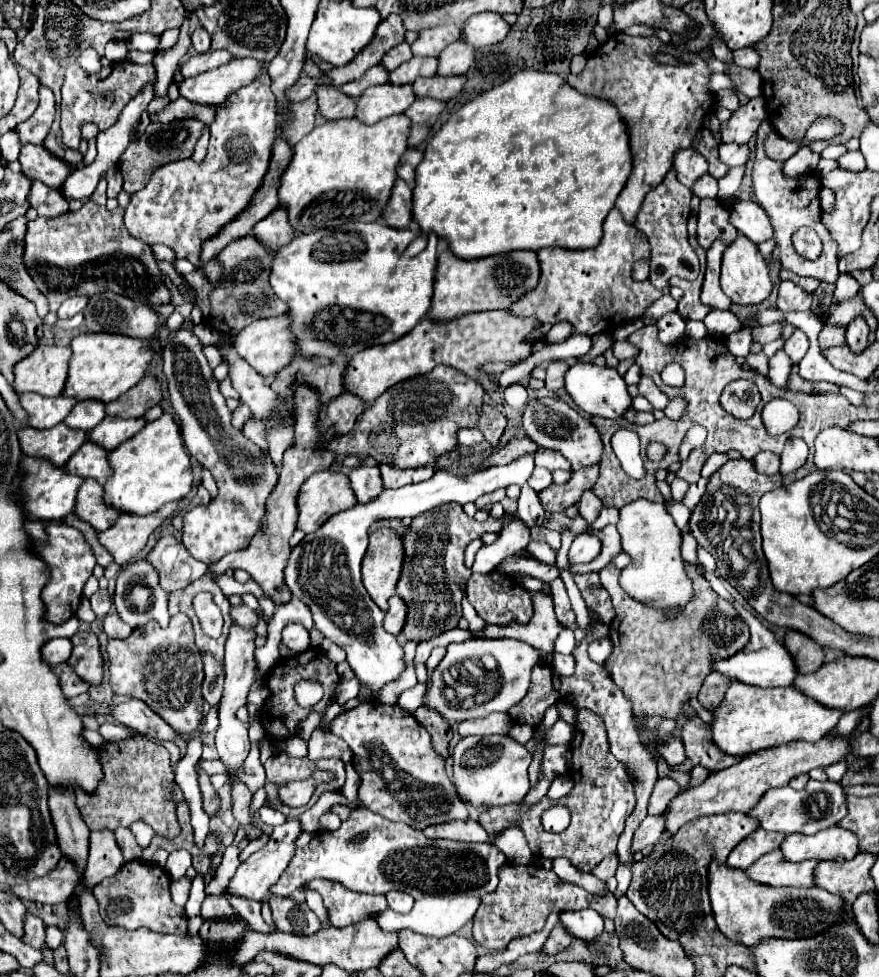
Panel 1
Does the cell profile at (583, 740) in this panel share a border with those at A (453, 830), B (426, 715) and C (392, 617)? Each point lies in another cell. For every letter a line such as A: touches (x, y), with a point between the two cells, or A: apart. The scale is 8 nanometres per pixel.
A: touches (485, 830)
B: apart
C: apart

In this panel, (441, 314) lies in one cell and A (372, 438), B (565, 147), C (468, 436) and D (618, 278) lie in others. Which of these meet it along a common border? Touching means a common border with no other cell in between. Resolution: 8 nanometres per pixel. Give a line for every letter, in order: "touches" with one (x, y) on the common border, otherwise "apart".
A: apart
B: touches (488, 256)
C: apart
D: touches (537, 282)

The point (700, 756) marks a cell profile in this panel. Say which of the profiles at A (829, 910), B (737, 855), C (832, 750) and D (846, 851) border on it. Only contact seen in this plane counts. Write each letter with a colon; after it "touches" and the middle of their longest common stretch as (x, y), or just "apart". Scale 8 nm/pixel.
A: apart
B: apart
C: touches (727, 767)
D: apart

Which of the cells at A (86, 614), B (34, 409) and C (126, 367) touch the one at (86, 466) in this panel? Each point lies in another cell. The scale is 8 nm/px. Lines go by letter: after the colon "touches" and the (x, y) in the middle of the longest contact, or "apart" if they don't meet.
A: apart
B: apart
C: apart

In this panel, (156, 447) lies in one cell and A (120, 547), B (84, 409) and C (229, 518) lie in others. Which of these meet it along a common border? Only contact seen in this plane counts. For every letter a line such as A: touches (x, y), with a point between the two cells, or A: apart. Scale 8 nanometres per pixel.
A: touches (152, 511)
B: apart
C: touches (181, 435)

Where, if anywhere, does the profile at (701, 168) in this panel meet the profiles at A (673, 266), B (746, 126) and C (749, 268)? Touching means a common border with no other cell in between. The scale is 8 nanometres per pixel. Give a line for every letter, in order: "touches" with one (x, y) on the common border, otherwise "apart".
A: touches (679, 180)
B: apart
C: apart

